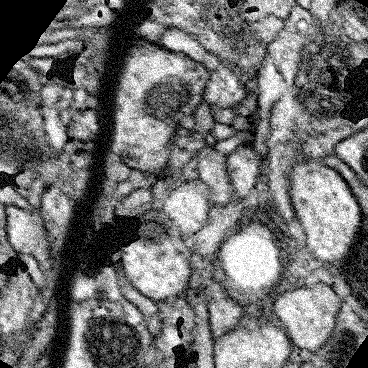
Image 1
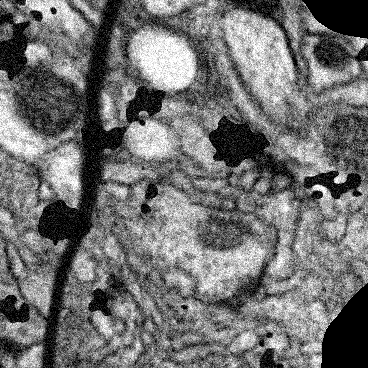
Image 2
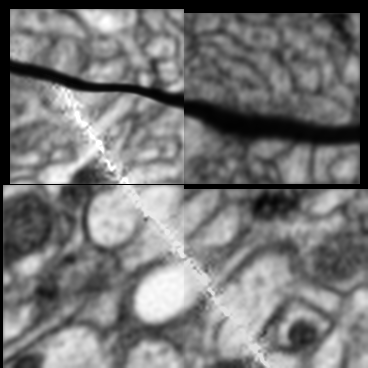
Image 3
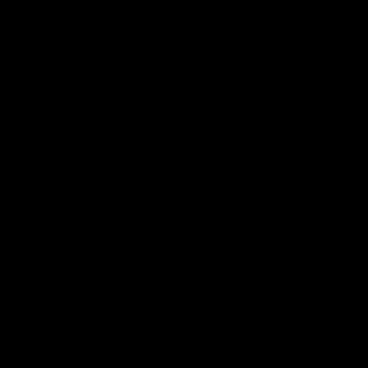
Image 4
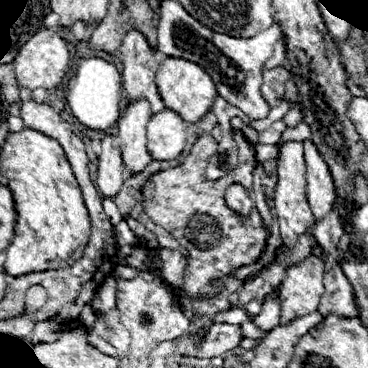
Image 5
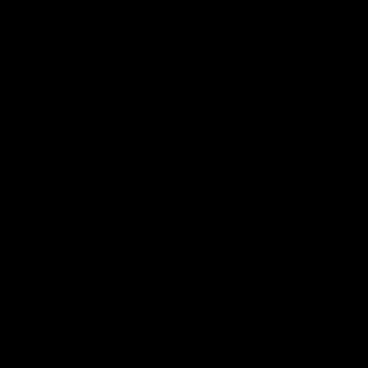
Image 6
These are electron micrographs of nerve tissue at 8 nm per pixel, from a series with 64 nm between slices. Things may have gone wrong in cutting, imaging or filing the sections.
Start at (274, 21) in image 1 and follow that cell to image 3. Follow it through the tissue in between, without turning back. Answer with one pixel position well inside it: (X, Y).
(346, 169)

